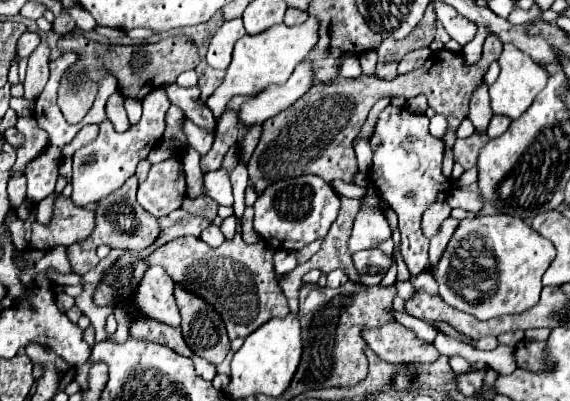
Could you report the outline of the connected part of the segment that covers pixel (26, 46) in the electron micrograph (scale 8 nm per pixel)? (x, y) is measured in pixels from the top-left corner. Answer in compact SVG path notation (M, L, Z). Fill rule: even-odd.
M25 32L21 38L19 38L19 42L17 42L17 56L19 58L27 58L27 56L31 56L31 52L39 46L39 34L37 32Z

